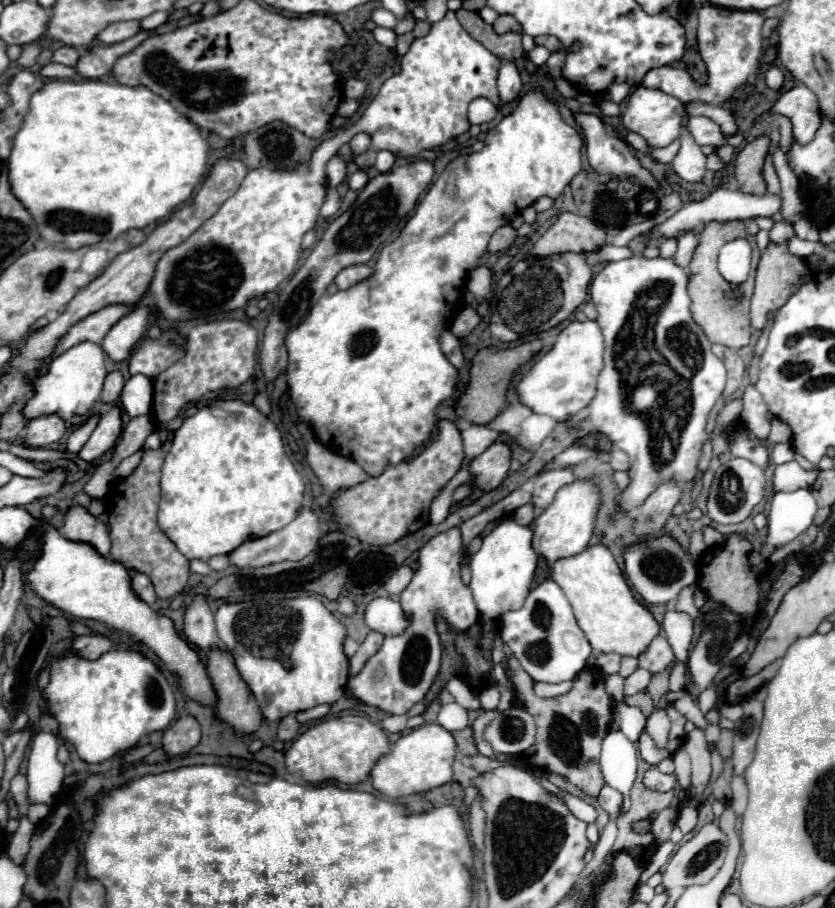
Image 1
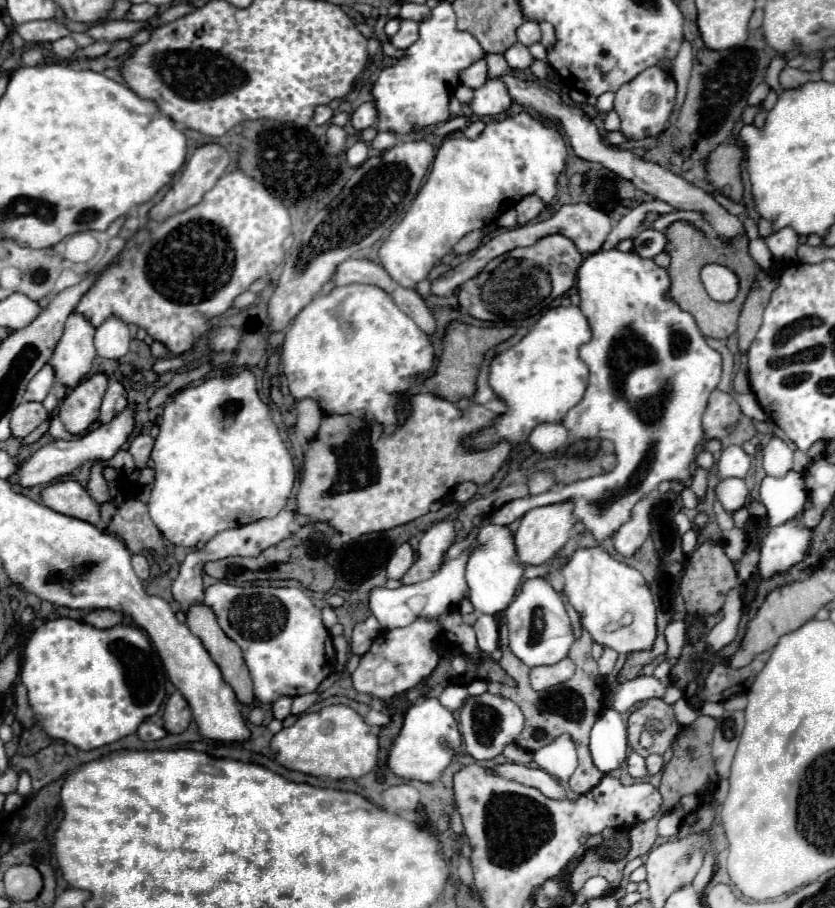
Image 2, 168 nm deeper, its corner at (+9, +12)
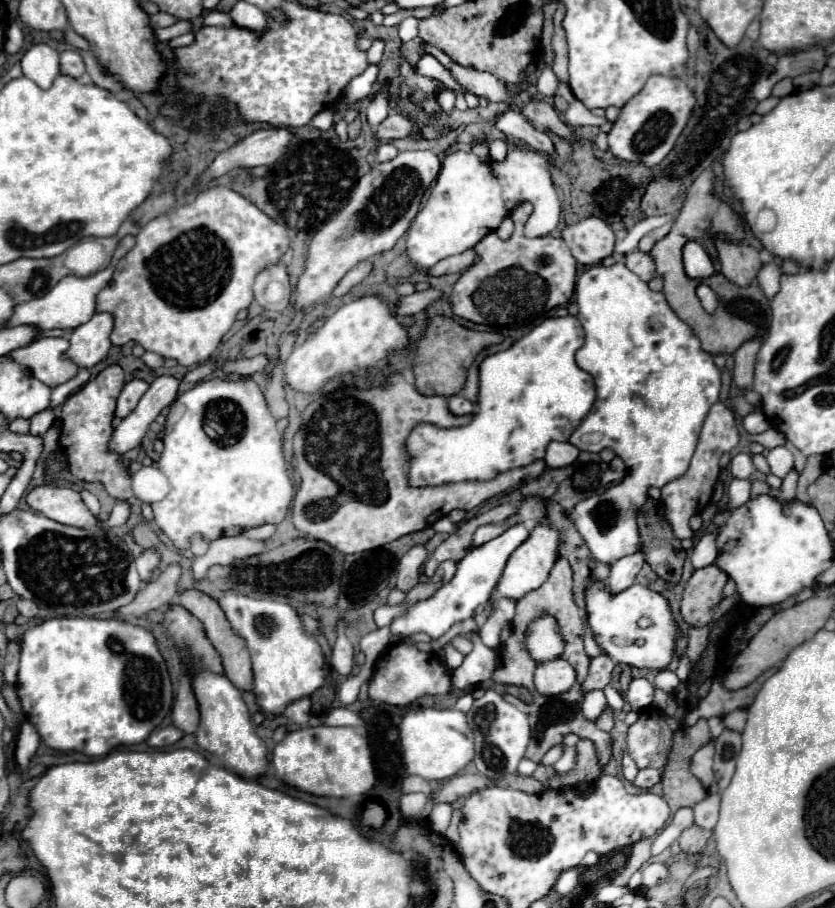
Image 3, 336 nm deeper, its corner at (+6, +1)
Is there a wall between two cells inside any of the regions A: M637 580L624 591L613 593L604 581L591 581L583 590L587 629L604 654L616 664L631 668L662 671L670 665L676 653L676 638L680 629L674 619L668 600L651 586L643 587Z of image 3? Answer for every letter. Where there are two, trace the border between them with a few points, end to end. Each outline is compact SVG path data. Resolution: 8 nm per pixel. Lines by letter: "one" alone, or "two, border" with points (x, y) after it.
A: one

